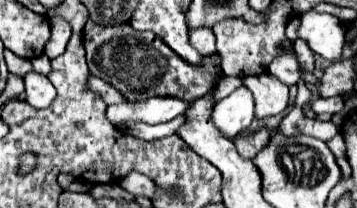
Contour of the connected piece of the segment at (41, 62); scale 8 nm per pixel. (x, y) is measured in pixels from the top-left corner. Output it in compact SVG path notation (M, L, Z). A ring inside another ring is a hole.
M44 53L43 55L40 55L40 57L36 57L36 59L32 59L31 62L33 70L45 76L47 76L52 70L50 59L44 55Z

